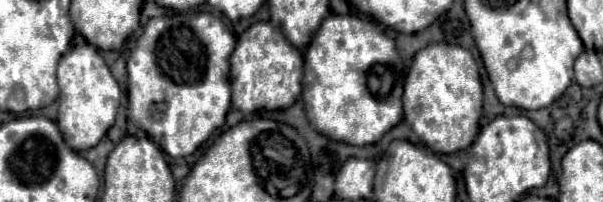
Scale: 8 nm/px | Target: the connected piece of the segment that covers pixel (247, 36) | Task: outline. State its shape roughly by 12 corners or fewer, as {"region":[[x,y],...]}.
{"region":[[271,23],[231,55],[231,103],[245,115],[287,109],[303,55]]}

